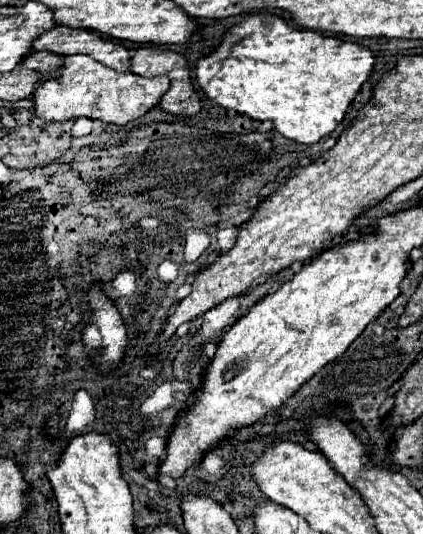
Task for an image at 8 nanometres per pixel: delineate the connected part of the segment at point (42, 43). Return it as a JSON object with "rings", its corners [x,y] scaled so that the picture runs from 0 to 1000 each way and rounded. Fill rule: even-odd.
{"rings":[[[135,49],[102,60],[87,75],[78,75],[78,94],[116,94],[139,105],[206,101],[277,135],[300,135],[310,112],[310,101],[296,86],[253,75],[229,60],[173,56],[154,49]]]}

